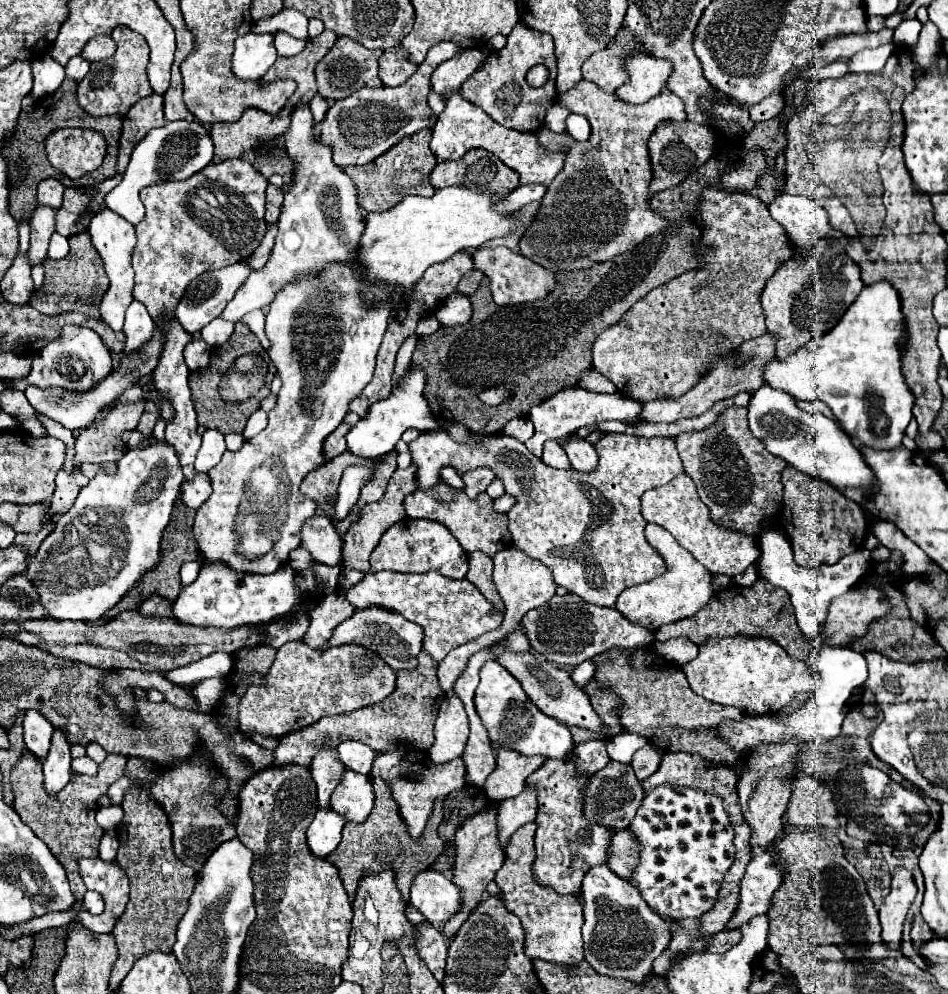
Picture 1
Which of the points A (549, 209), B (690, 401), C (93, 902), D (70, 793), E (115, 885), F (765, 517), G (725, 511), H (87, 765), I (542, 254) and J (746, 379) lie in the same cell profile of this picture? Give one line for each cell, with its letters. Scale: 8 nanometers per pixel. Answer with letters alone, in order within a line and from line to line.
A I
B J
C
D
E
F G
H

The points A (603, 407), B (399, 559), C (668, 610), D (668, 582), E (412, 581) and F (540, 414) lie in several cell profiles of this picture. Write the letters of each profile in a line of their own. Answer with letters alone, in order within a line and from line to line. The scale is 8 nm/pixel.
A F
B
C D
E

